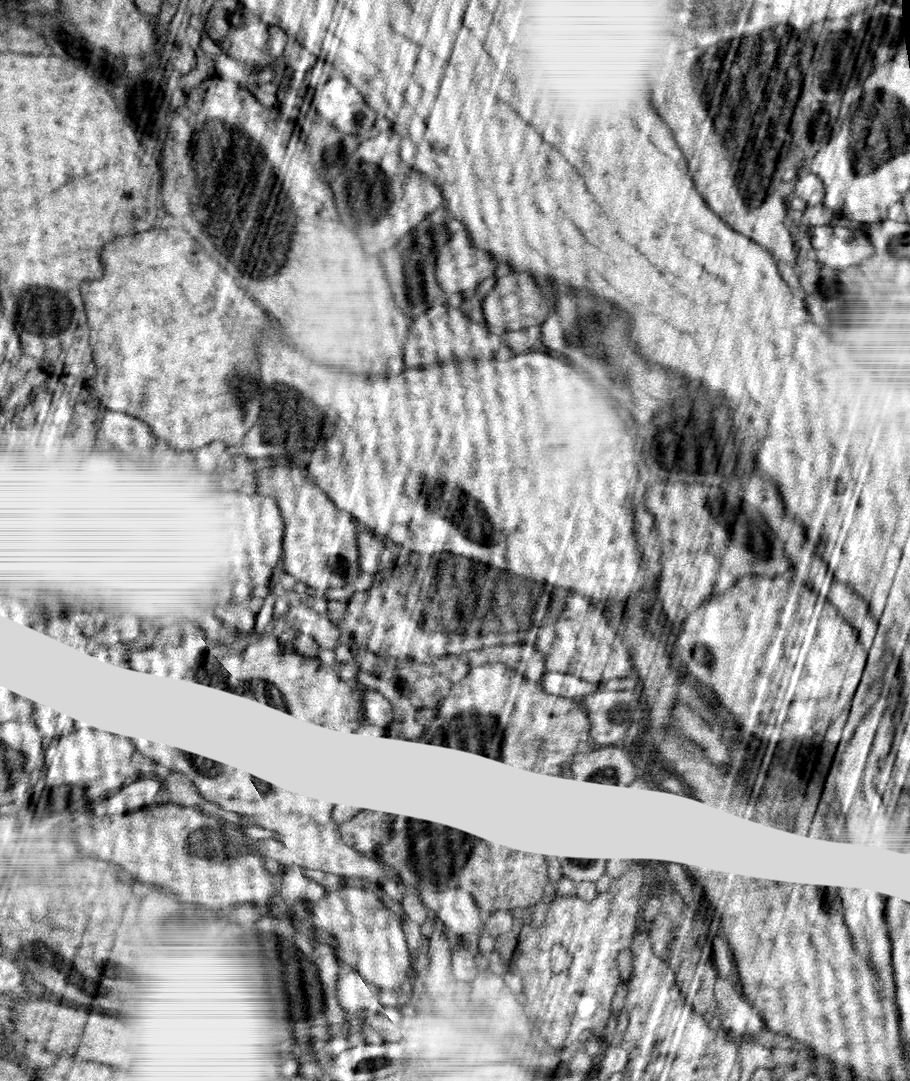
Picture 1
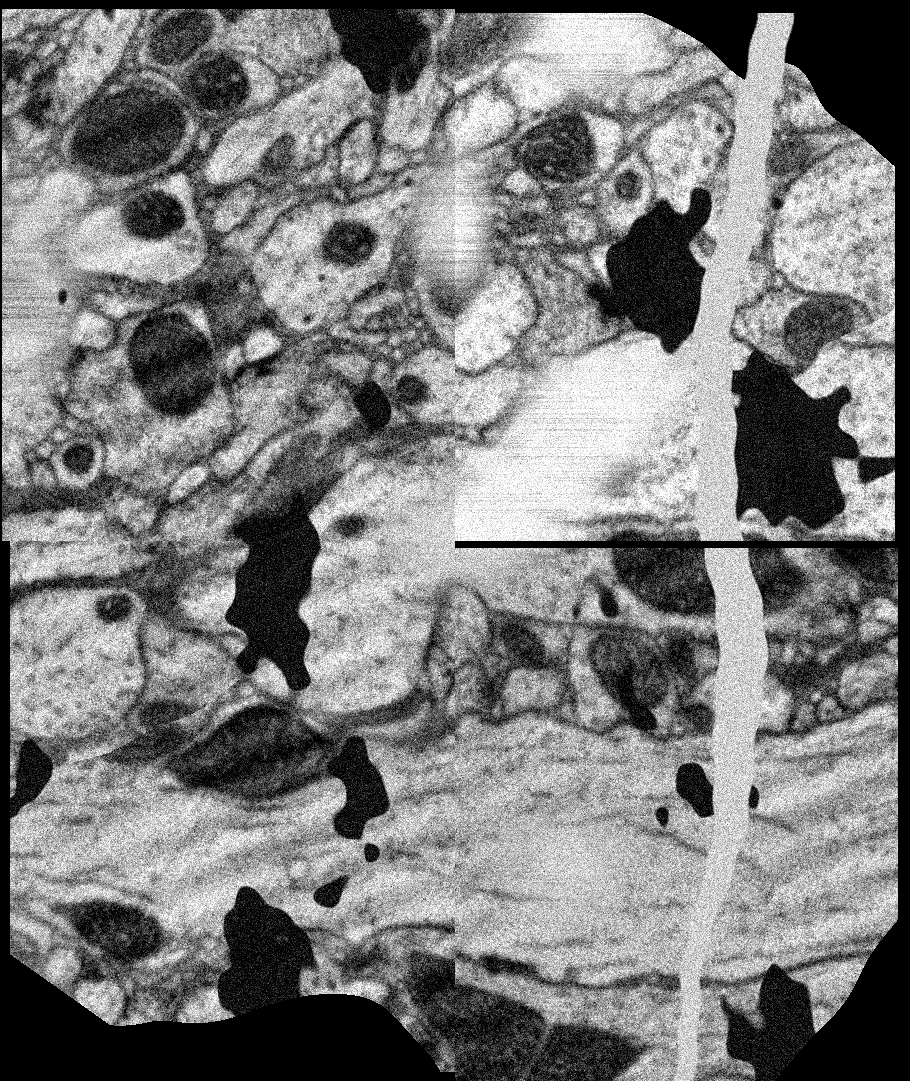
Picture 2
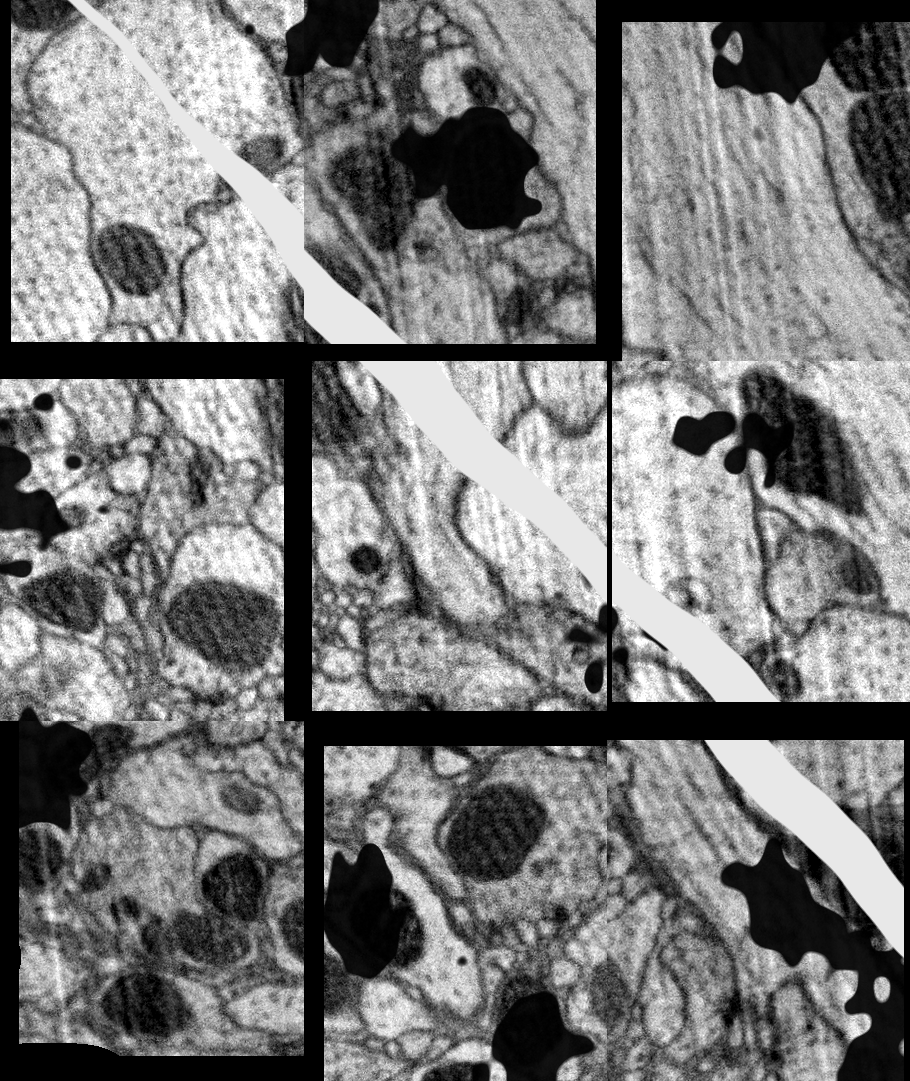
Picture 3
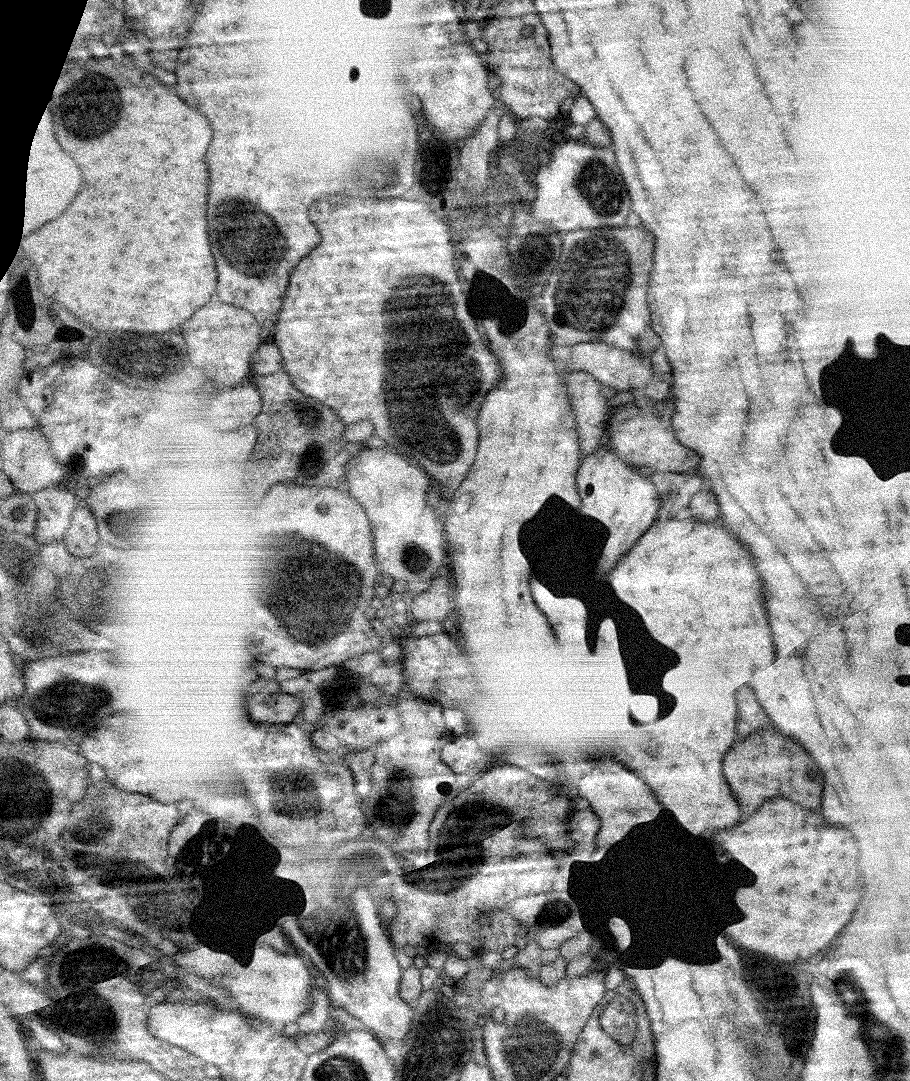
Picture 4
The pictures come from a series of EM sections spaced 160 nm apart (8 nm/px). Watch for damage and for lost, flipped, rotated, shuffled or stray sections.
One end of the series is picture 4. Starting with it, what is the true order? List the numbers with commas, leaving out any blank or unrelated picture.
4, 3, 2, 1

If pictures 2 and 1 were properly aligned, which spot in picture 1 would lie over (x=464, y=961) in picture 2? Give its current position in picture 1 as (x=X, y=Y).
(x=692, y=152)

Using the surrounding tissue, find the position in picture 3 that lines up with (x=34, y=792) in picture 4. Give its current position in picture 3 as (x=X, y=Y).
(x=52, y=847)

